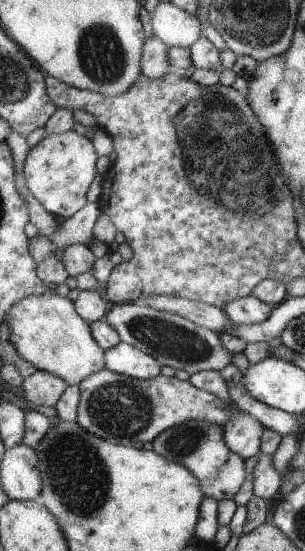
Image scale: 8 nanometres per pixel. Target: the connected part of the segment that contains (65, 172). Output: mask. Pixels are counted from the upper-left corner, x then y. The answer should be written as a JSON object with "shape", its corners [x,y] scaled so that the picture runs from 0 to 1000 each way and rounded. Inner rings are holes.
{"shape":[[[239,234],[154,245],[102,269],[89,283],[79,312],[92,341],[157,385],[226,397],[292,367],[282,363],[282,352],[338,309],[321,287],[334,285],[315,272],[305,254],[282,245],[266,247]]]}

